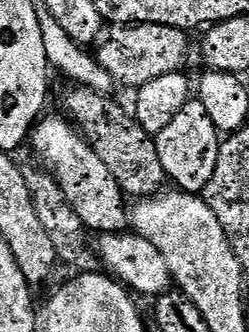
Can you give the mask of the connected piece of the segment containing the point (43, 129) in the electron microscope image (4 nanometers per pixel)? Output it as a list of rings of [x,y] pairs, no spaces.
[[[42,116],[31,130],[31,145],[38,153],[40,164],[59,183],[63,195],[67,195],[67,203],[79,215],[79,219],[85,224],[86,230],[94,234],[124,233],[130,224],[131,217],[127,212],[127,198],[121,192],[119,183],[115,183],[115,175],[107,171],[103,159],[91,151],[91,147],[85,138],[77,132],[76,128],[64,116]]]

